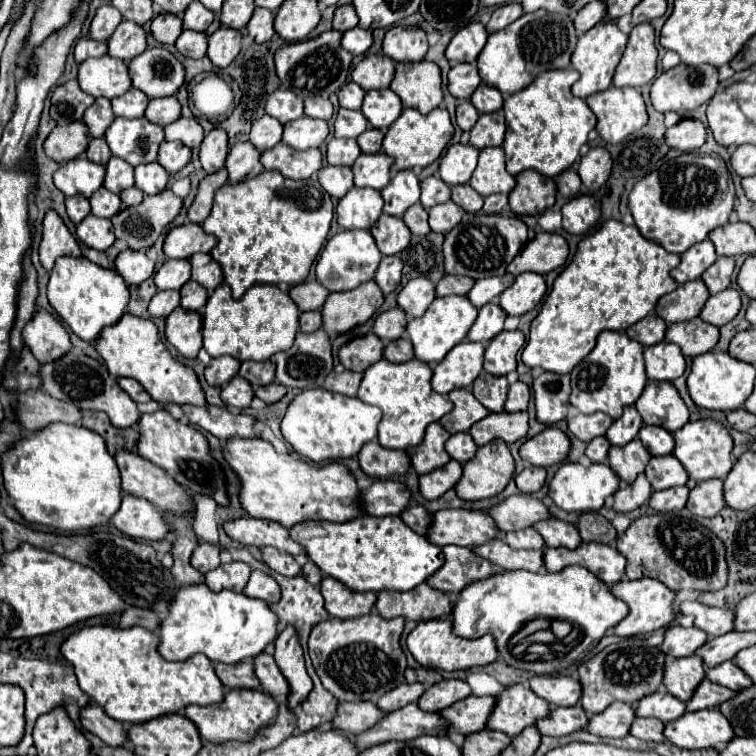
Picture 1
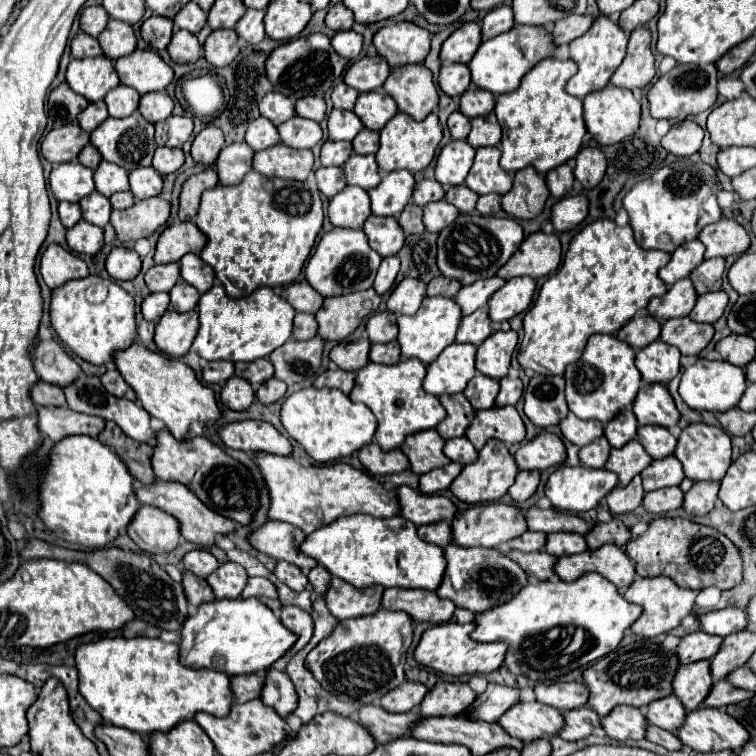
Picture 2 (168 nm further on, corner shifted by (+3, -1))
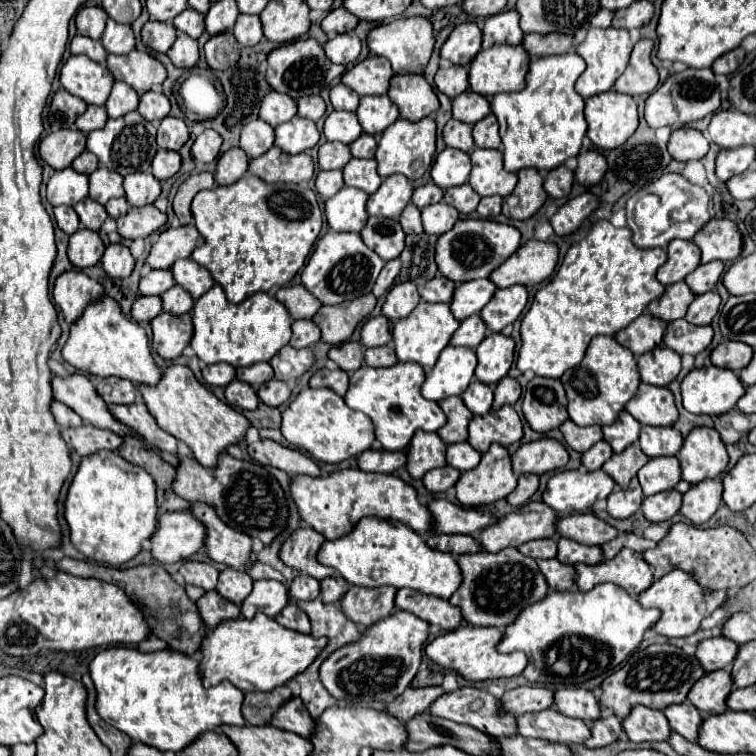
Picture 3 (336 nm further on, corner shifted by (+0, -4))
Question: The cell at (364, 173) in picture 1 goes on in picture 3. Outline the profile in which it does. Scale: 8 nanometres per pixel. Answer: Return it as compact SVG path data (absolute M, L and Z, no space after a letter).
M350 159L344 167L344 185L362 189L364 193L374 193L382 179L376 173L376 159Z

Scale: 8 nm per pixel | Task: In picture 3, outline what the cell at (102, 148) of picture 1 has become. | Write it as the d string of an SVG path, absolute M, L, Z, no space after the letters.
M90 151L80 153L80 155L72 161L72 169L78 171L78 173L84 173L84 175L90 175L96 167L98 167L98 159L96 159L96 155L92 155Z

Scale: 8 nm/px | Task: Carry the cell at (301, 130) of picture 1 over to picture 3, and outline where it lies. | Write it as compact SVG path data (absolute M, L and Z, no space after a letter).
M300 115L290 119L288 123L280 123L278 127L274 127L274 131L276 131L274 145L290 155L312 149L320 139L316 123Z

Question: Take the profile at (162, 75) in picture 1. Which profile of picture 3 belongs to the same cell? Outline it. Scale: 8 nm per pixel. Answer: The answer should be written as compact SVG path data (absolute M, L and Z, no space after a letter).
M130 51L128 55L108 55L106 67L116 81L128 83L136 93L146 93L152 85L160 85L166 79L164 65L150 53Z

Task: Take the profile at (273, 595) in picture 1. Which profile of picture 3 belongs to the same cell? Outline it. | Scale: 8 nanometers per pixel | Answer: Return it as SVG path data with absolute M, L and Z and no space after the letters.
M254 581L252 593L242 603L242 615L252 619L256 613L276 617L288 603L288 589L280 581Z

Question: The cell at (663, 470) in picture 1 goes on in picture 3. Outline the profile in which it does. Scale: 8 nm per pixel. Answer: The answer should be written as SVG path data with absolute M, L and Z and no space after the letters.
M656 457L650 459L640 471L638 481L646 497L674 489L680 481L680 463L676 457Z

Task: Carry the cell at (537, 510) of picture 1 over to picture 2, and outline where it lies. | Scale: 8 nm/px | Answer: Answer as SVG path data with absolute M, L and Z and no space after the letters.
M531 506L529 510L525 510L525 520L527 520L527 528L529 530L537 530L537 532L579 532L585 534L589 532L589 524L569 512L559 512L555 508L547 508L541 510L537 506Z

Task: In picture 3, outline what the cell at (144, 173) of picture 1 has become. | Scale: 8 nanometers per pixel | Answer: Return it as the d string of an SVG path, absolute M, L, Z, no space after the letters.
M132 173L124 181L126 201L134 207L142 207L154 203L160 195L160 181L152 173Z

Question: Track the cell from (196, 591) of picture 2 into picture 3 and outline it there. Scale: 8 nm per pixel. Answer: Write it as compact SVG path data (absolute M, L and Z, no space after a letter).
M208 591L204 597L200 597L200 601L196 601L196 605L198 605L198 611L208 629L216 627L216 623L220 623L220 621L240 617L240 609L234 603L220 597L216 591Z

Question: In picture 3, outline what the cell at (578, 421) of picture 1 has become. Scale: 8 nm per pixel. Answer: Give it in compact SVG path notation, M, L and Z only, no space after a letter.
M564 421L564 423L560 425L560 431L562 431L566 443L568 443L572 449L580 451L580 453L588 451L594 443L598 443L598 441L602 439L602 429L600 429L598 425L580 427L580 425L572 423L572 421Z

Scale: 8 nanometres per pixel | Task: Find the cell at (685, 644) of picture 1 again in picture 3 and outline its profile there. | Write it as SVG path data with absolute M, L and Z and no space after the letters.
M712 637L712 639L704 639L698 645L696 657L706 671L718 671L728 667L736 659L736 651L738 651L738 645L732 643L730 639Z

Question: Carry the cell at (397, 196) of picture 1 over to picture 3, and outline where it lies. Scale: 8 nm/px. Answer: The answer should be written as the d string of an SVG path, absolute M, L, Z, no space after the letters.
M390 175L382 181L378 191L368 197L366 211L368 211L368 215L398 217L402 213L404 205L410 203L412 191L414 189L404 175Z

